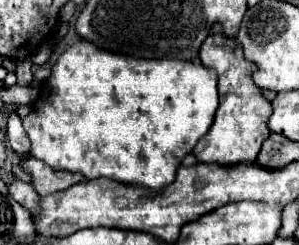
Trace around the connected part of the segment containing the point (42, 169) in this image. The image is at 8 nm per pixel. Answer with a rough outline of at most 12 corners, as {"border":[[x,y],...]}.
{"border":[[28,157],[20,167],[32,177],[38,195],[62,191],[84,177],[54,171]]}

